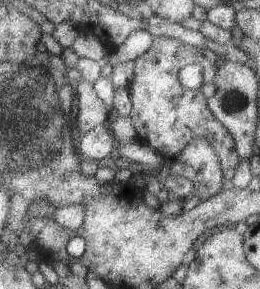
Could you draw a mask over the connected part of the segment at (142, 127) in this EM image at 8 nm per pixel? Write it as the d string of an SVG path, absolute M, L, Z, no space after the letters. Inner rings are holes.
M156 37L150 51L138 57L135 62L135 78L128 90L132 103L130 116L134 120L138 135L148 146L167 158L178 157L196 137L208 139L221 159L226 180L231 182L241 162L235 137L215 116L203 90L190 91L184 89L180 83L180 71L190 63L201 63L206 67L206 84L218 71L218 67L211 66L205 53L198 47L172 37Z

